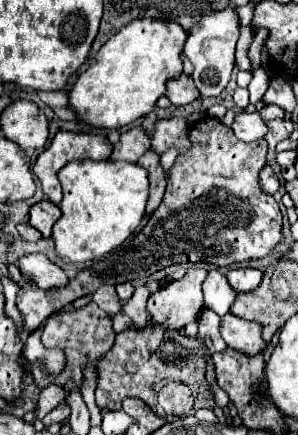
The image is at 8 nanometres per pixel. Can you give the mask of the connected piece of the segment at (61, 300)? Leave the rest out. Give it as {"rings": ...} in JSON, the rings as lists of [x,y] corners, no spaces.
{"rings":[[[210,116],[204,118],[206,120],[192,126],[192,148],[176,158],[164,200],[138,234],[96,266],[76,274],[66,288],[40,290],[34,282],[22,284],[16,304],[26,320],[26,332],[36,330],[52,314],[64,310],[76,298],[92,294],[102,284],[148,278],[154,272],[180,262],[234,266],[246,260],[266,258],[278,244],[282,244],[282,212],[278,202],[272,196],[266,196],[258,186],[258,172],[266,164],[268,142],[242,142],[220,120]]]}

